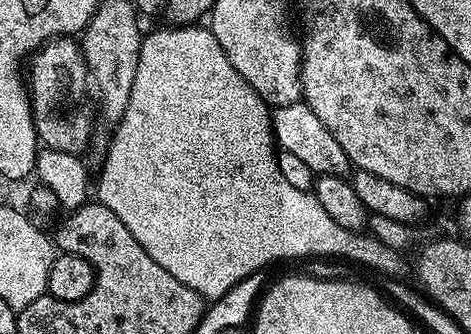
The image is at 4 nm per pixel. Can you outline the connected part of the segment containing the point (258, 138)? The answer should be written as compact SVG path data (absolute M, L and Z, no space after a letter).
M179 24L175 30L155 30L144 37L139 49L139 63L133 80L133 88L129 96L129 102L122 118L114 127L115 135L110 135L107 154L103 157L103 164L98 171L99 194L98 201L102 202L129 232L133 232L133 240L169 272L169 276L177 276L185 288L193 288L204 300L214 300L229 292L242 278L246 278L255 271L267 268L270 262L278 258L307 258L310 254L332 254L335 258L348 258L351 262L360 262L363 266L372 266L375 270L399 270L403 262L398 253L383 245L375 238L363 232L356 232L349 228L341 228L337 220L332 220L329 212L317 204L314 193L311 190L298 190L281 176L281 168L277 168L277 143L273 137L269 107L263 99L257 96L257 92L246 82L236 70L233 64L225 56L221 44L211 35L210 29L199 24Z

